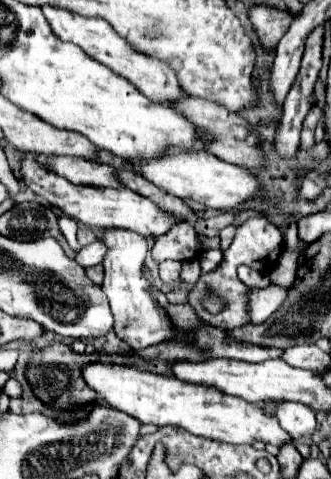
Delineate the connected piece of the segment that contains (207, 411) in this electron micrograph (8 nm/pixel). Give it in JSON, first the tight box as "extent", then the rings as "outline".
{"extent":[81,362,291,446],"outline":[[[91,362],[81,368],[83,380],[91,390],[95,390],[109,406],[127,412],[139,418],[143,424],[155,426],[177,426],[193,432],[197,436],[205,436],[211,440],[231,442],[231,444],[251,444],[253,440],[263,440],[273,446],[281,446],[291,442],[289,434],[281,430],[275,416],[269,416],[261,410],[261,404],[245,402],[237,396],[223,394],[209,386],[189,384],[175,376],[161,376],[153,372],[143,372],[133,366],[123,364],[105,364]]]}

